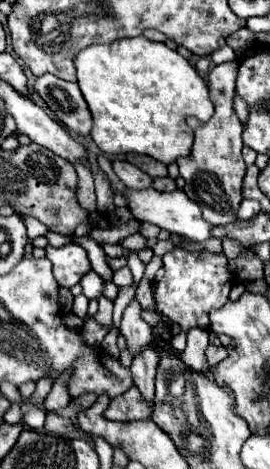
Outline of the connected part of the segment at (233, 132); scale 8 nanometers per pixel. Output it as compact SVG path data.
M231 61L231 63L221 63L221 65L215 65L209 73L209 91L211 91L211 99L215 103L215 115L207 121L207 123L199 123L197 119L189 119L189 125L193 127L195 131L195 143L193 143L193 149L187 157L187 161L177 161L179 165L179 173L181 177L185 179L185 187L183 191L187 193L187 197L191 201L195 201L201 211L203 211L203 219L209 221L211 225L229 225L229 223L235 223L237 221L237 207L241 205L243 201L243 177L245 177L245 161L243 161L243 155L241 155L241 149L243 149L243 141L241 141L241 133L243 133L243 127L233 111L233 91L235 91L235 79L237 79L237 63Z

